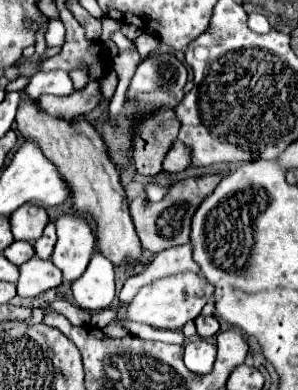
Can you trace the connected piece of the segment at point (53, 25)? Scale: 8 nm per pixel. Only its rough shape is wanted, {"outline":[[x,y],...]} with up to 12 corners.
{"outline":[[51,18],[45,34],[48,48],[63,45],[65,26]]}

